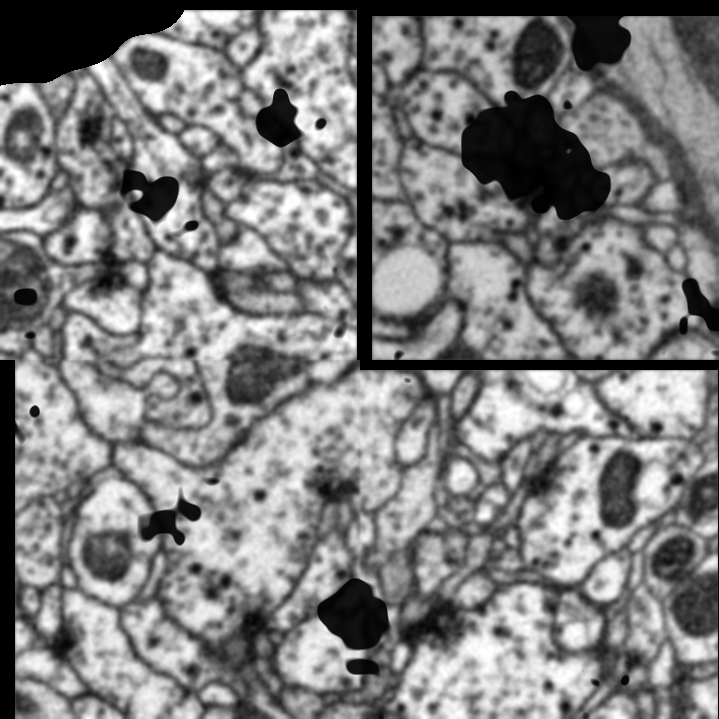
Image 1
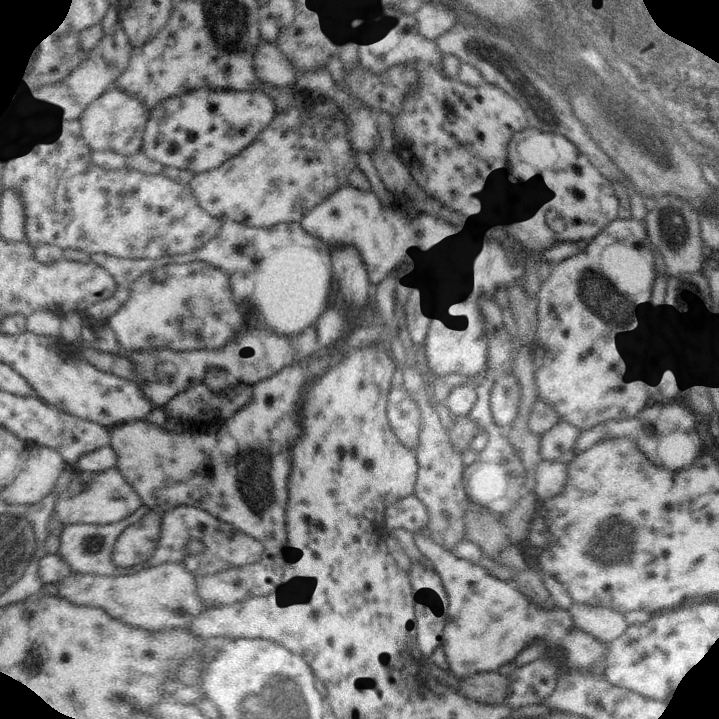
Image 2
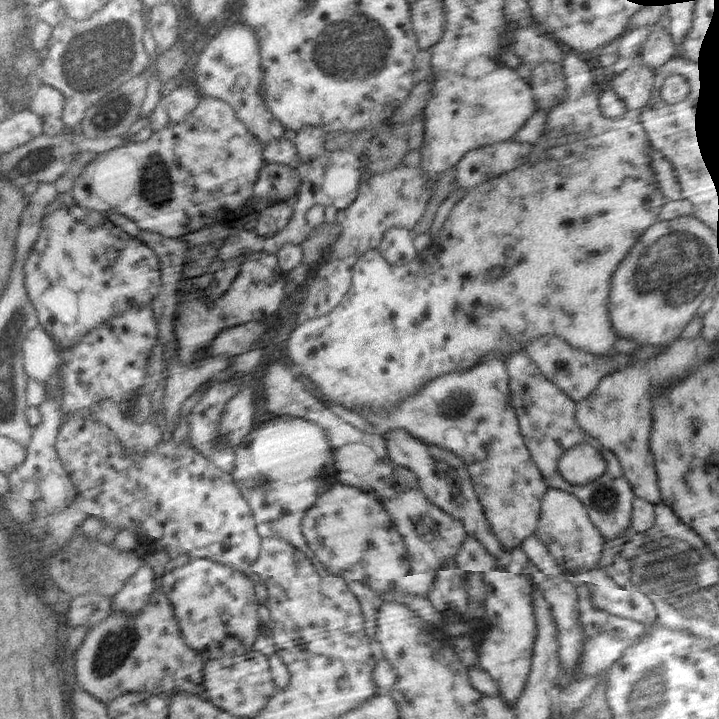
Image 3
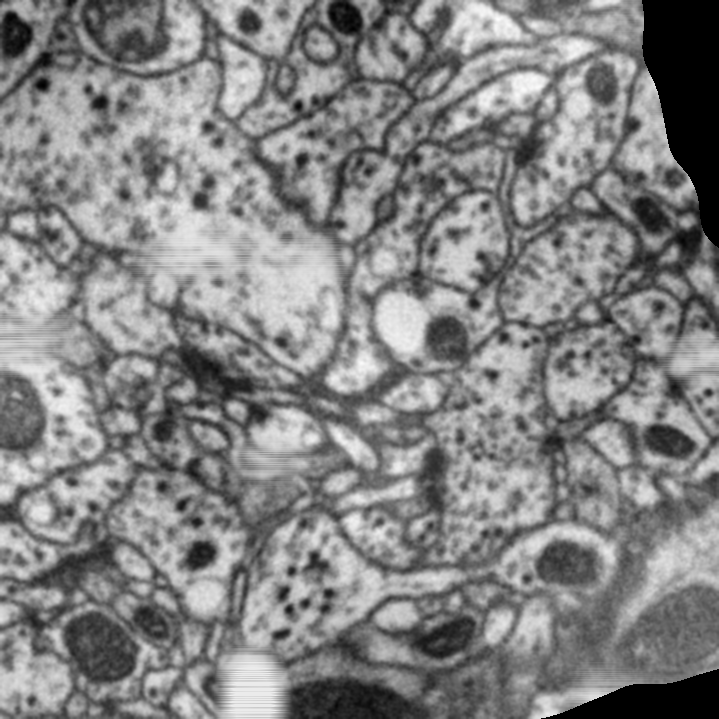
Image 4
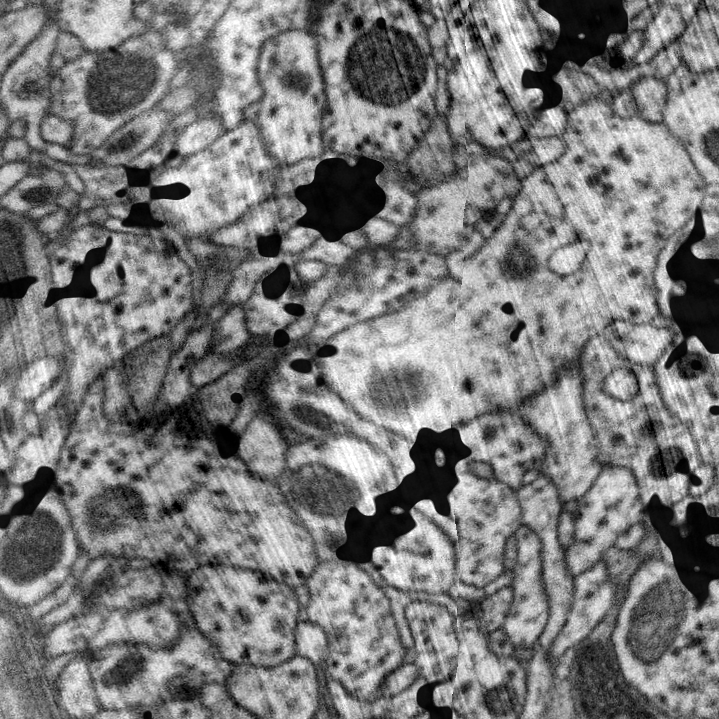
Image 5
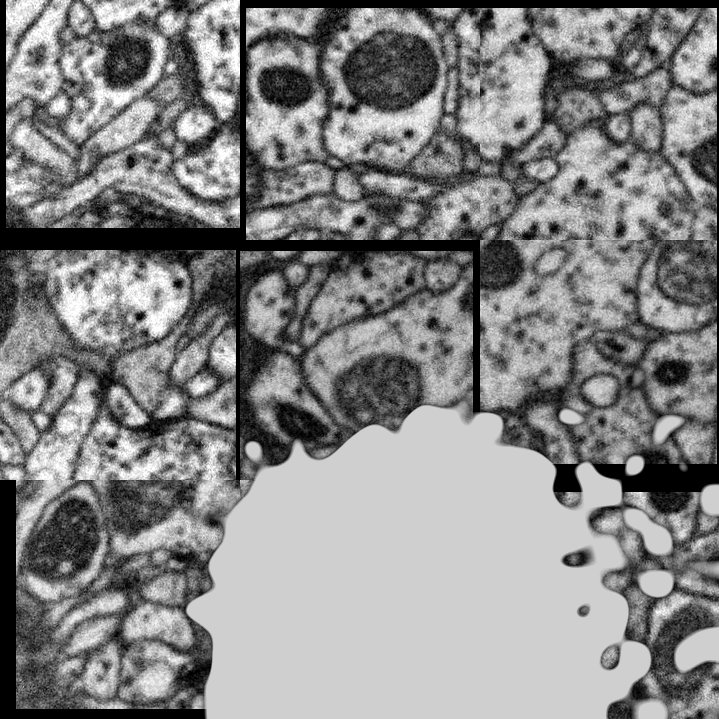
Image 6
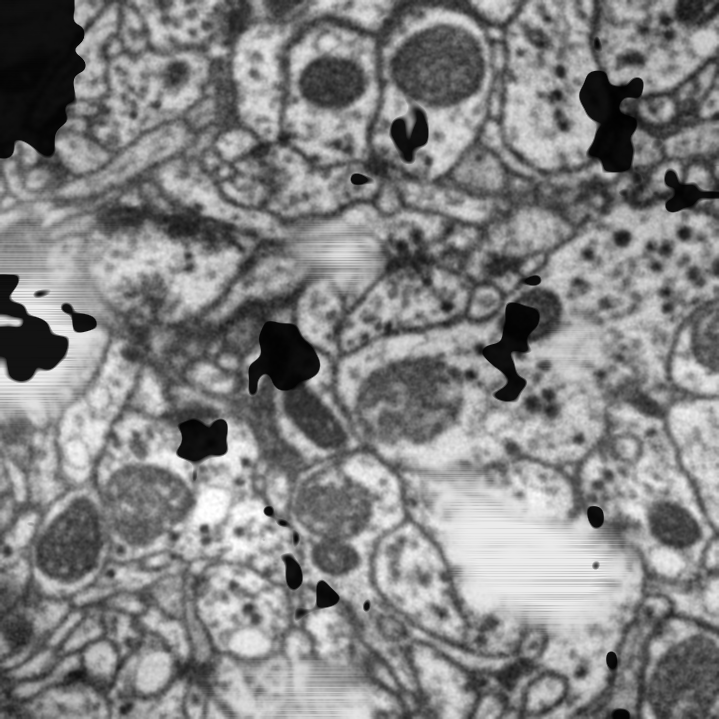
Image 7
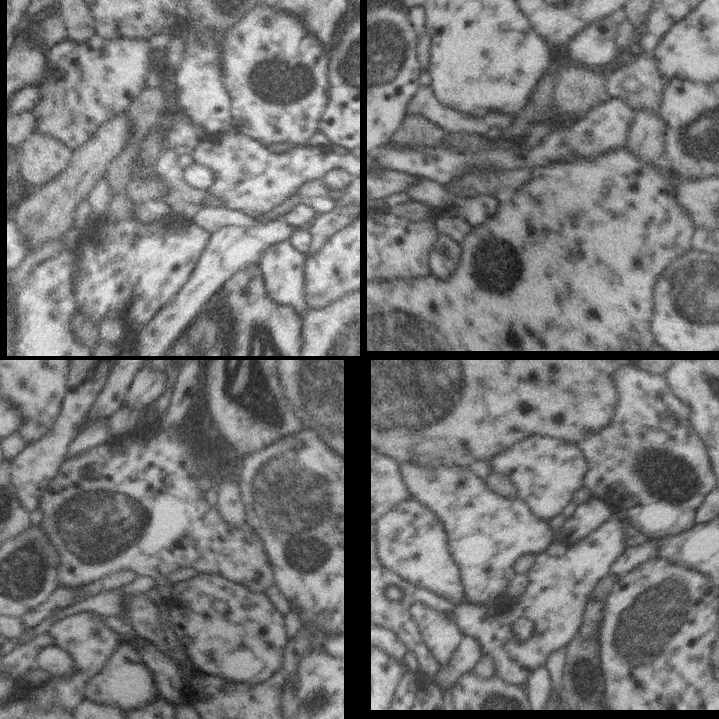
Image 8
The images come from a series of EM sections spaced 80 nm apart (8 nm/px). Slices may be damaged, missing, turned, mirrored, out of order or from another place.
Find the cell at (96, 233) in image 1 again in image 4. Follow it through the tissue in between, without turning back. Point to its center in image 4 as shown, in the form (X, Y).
(429, 10)

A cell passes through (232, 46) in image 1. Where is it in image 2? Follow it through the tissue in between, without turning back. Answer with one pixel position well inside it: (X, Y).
(10, 223)

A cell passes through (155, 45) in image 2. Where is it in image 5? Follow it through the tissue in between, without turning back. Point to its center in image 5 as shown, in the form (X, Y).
(130, 676)

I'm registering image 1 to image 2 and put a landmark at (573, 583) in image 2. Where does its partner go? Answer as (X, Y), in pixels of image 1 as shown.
(411, 680)

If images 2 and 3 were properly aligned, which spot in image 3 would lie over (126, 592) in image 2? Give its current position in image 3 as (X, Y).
(620, 437)

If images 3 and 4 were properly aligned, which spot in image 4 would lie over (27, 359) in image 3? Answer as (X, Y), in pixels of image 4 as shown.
(400, 618)

